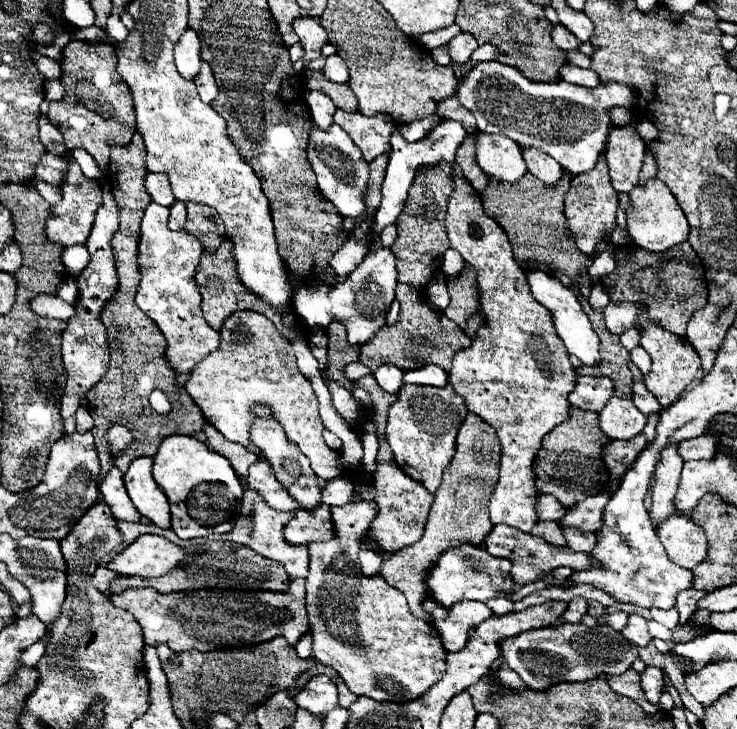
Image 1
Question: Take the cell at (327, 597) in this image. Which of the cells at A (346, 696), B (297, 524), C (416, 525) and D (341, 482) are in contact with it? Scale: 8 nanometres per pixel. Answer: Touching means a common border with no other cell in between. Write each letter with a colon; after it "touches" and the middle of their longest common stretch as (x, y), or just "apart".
A: touches (347, 686)
B: touches (332, 530)
C: touches (376, 510)
D: touches (341, 505)

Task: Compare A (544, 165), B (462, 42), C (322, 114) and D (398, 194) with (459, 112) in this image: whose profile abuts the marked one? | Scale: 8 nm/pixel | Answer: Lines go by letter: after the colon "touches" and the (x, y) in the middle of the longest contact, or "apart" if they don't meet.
A: apart
B: apart
C: apart
D: touches (458, 121)

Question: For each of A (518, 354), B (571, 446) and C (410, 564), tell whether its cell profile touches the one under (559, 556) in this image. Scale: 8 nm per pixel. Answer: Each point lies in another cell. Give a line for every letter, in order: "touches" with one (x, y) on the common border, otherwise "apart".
A: touches (512, 527)
B: apart
C: touches (487, 534)

